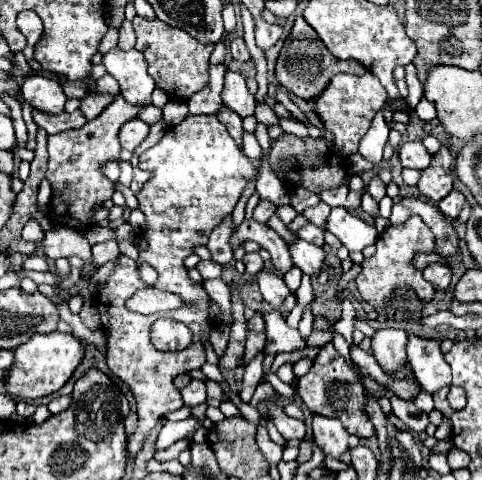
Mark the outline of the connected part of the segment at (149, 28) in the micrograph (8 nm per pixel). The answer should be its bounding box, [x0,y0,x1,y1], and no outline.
[132,16,214,100]

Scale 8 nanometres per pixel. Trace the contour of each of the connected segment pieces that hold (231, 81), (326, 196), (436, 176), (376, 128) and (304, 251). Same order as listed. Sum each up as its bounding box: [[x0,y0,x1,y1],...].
[[222,72,256,118],[318,180,348,206],[418,146,454,202],[358,116,390,164],[288,238,324,274]]

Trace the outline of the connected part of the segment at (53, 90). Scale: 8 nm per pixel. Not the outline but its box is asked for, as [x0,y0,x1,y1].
[22,76,66,114]

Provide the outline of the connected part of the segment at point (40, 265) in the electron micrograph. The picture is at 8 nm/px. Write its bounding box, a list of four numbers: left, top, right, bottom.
[24,256,50,272]

